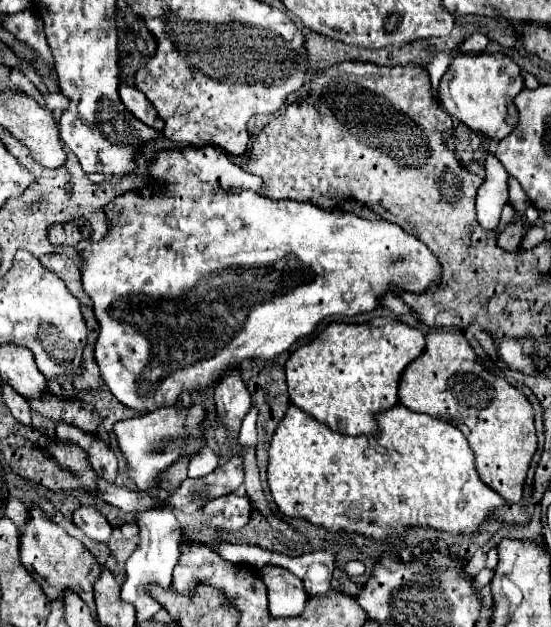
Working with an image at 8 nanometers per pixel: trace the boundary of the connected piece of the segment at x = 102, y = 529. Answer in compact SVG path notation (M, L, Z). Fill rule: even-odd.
M81 506L75 510L73 514L73 522L83 530L83 534L95 542L109 542L111 538L111 524L107 522L107 518L97 512L93 506Z

